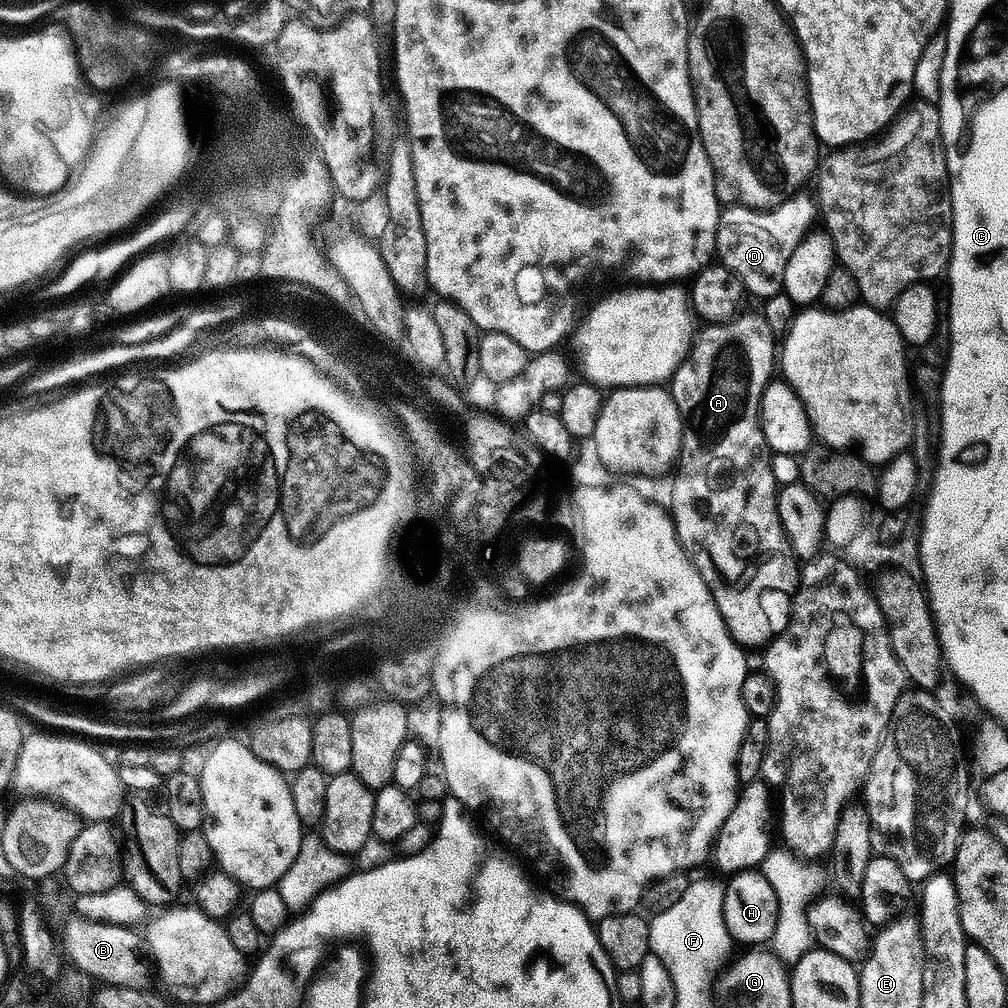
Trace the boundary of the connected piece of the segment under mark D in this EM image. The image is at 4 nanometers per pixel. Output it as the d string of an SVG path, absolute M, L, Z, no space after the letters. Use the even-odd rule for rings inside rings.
M804 190L797 191L772 208L728 206L721 211L716 227L716 256L743 282L745 289L759 298L778 295L784 286L786 262L794 254L794 246L813 231L818 220L818 204Z

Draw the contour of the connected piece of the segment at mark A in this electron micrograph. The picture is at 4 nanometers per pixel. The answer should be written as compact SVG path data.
M741 311L727 322L720 324L705 323L703 325L704 329L701 332L699 329L695 333L687 356L676 367L676 373L672 375L670 391L684 419L684 435L680 438L680 454L678 457L680 476L677 475L675 477L675 492L673 494L670 515L672 521L676 523L676 537L688 549L692 561L696 564L696 568L702 574L705 582L708 583L714 602L718 606L718 610L722 614L722 618L729 630L732 631L732 637L741 646L749 646L748 644L754 644L750 646L764 646L767 645L769 640L779 636L780 633L786 630L788 618L792 614L792 601L786 598L786 596L784 600L784 592L788 592L787 594L795 593L800 583L802 568L797 561L794 550L790 546L790 542L786 538L782 522L778 518L778 506L776 505L778 483L776 484L776 476L772 473L772 459L774 459L774 456L768 447L766 438L762 434L762 426L760 425L760 399L762 398L762 390L774 376L774 365L778 360L778 336L759 311L743 312Z

